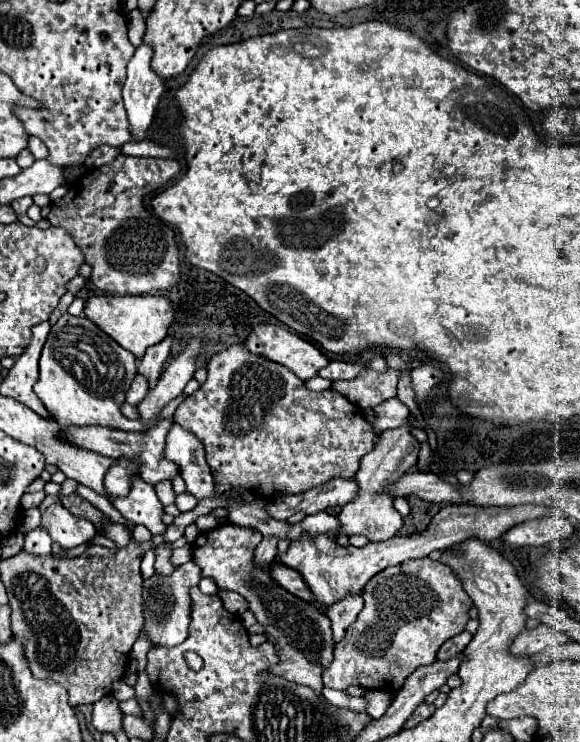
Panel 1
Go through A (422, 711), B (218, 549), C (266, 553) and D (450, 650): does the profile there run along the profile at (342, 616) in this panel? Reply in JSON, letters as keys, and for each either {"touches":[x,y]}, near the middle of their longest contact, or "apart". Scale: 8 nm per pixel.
{"A":"apart","B":{"touches":[331,629]},"C":"apart","D":"apart"}

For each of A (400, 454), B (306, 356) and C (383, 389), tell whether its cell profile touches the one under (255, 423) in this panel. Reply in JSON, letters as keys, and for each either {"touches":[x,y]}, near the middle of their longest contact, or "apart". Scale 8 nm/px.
{"A":{"touches":[366,454]},"B":{"touches":[273,362]},"C":{"touches":[347,398]}}

